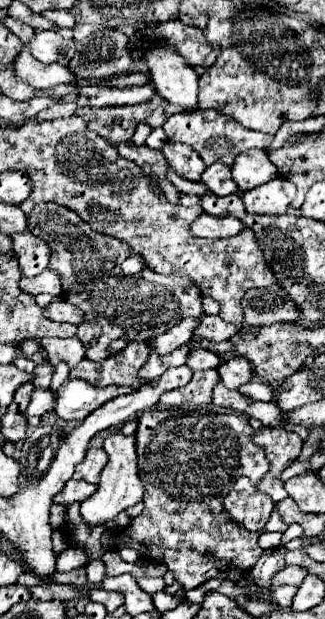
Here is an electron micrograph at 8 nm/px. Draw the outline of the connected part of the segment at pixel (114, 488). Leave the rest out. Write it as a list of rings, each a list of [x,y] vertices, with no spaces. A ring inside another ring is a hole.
[[[113,434],[107,436],[103,442],[103,450],[107,452],[109,460],[101,472],[101,480],[97,486],[97,492],[91,494],[87,500],[81,502],[81,520],[87,526],[103,526],[109,520],[113,520],[119,512],[127,510],[129,506],[141,502],[143,498],[143,482],[139,480],[137,474],[137,456],[135,456],[135,436],[123,436],[123,434]]]

